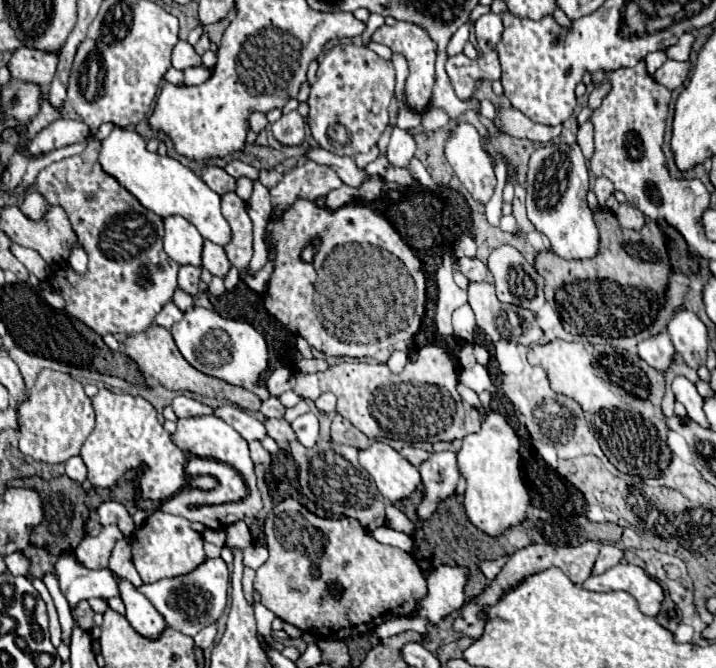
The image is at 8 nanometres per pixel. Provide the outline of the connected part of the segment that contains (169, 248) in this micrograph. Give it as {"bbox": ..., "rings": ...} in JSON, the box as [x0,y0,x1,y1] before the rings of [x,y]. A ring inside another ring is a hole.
{"bbox":[163,215,201,265],"rings":[[[169,215],[163,219],[165,235],[163,249],[179,265],[199,265],[201,263],[201,235],[199,231],[181,215]]]}

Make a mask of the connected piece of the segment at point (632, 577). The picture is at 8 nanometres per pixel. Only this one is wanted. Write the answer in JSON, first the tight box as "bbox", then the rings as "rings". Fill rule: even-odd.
{"bbox":[583,563,663,617],"rings":[[[619,563],[601,575],[591,575],[585,579],[583,589],[589,591],[627,591],[639,605],[639,611],[655,617],[663,601],[661,585],[651,579],[641,567],[631,563]]]}

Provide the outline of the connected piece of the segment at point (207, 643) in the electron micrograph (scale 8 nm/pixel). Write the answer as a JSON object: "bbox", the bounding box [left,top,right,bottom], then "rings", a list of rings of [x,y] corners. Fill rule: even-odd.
{"bbox":[193,623,217,649],"rings":[[[211,623],[209,627],[201,629],[193,639],[195,639],[195,645],[205,649],[205,647],[211,647],[213,641],[215,641],[215,635],[217,635],[217,623]]]}

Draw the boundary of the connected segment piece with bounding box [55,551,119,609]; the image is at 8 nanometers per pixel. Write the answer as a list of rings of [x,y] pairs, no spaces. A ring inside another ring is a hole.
[[[63,551],[55,561],[55,575],[59,579],[59,587],[69,601],[69,607],[77,607],[81,599],[91,597],[115,597],[119,595],[113,571],[101,569],[91,571],[81,567],[71,551]]]

